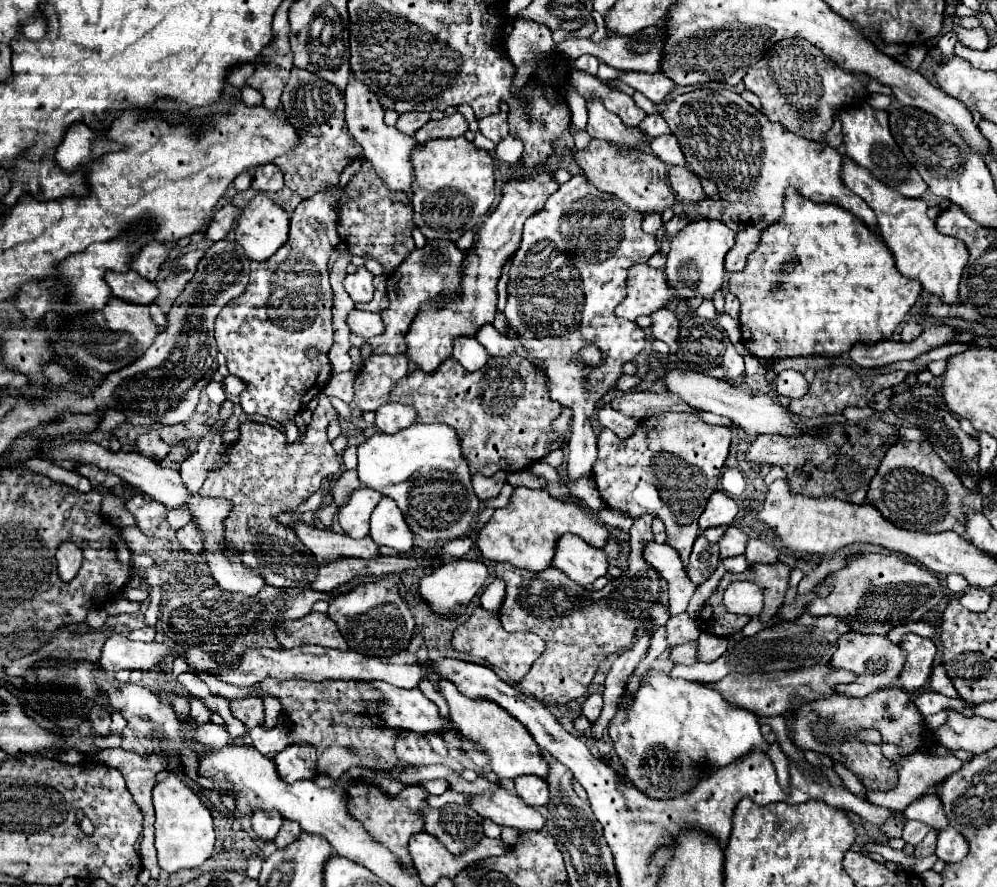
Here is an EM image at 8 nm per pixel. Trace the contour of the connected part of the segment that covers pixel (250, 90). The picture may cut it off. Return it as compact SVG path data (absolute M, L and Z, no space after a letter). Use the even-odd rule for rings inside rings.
M246 85L246 87L242 89L242 101L244 101L248 107L258 107L258 105L262 105L262 95L260 95L260 91L256 91L254 87Z

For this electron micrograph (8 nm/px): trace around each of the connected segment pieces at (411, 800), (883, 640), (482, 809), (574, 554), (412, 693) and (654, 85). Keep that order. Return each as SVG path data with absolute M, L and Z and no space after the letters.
M356 781L348 789L348 807L354 813L354 817L358 817L366 827L366 831L378 841L382 841L382 845L386 845L396 857L402 857L402 861L410 861L410 853L406 849L410 837L422 831L422 817L418 815L416 807L424 807L426 805L424 799L426 799L426 789L418 785L406 787L396 797L386 795L380 787L368 785L364 781Z
M862 633L842 635L838 639L838 649L830 659L830 665L856 673L856 683L842 687L842 693L848 697L866 697L878 689L890 687L898 679L904 663L906 663L906 653L902 651L900 645L892 643L888 637L862 635Z
M496 789L494 793L470 795L470 807L484 819L492 819L502 827L512 827L516 831L542 831L546 825L544 815L538 809L528 807L518 795Z
M566 533L566 537L558 539L554 567L562 569L574 583L586 587L598 577L604 577L610 563L602 549L586 545L580 537Z
M372 681L372 685L386 697L382 711L386 725L392 729L406 729L422 735L442 733L446 725L456 729L452 721L442 719L436 703L426 699L420 689L398 689L380 681Z
M600 65L598 69L598 77L604 81L610 79L618 79L626 85L630 85L632 89L640 91L642 95L646 95L652 103L660 105L660 101L664 101L668 97L668 93L676 87L668 77L662 77L660 73L638 73L638 71L618 71L612 69L608 65Z

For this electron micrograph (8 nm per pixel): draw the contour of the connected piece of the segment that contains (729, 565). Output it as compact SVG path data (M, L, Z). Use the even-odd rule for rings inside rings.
M744 555L726 557L726 559L722 559L722 563L724 563L724 567L726 567L728 573L742 573L748 567Z

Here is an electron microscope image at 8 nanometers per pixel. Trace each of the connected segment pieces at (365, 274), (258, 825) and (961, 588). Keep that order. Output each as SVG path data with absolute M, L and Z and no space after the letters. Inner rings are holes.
M358 267L354 275L344 277L344 289L354 303L370 303L374 295L374 275L366 267Z
M254 809L252 813L252 829L258 837L264 837L268 841L272 841L278 833L282 825L282 815L272 809L272 811L264 811L264 809Z
M955 573L947 576L946 583L948 588L954 593L964 592L968 587L966 579Z

